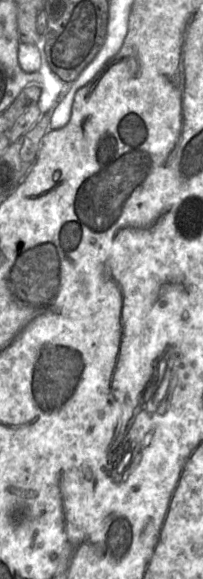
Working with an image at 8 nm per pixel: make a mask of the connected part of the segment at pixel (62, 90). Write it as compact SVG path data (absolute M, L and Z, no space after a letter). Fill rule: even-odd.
M45 55L38 70L41 75L41 95L37 107L41 114L50 114L68 93L71 83L60 80L50 69Z

